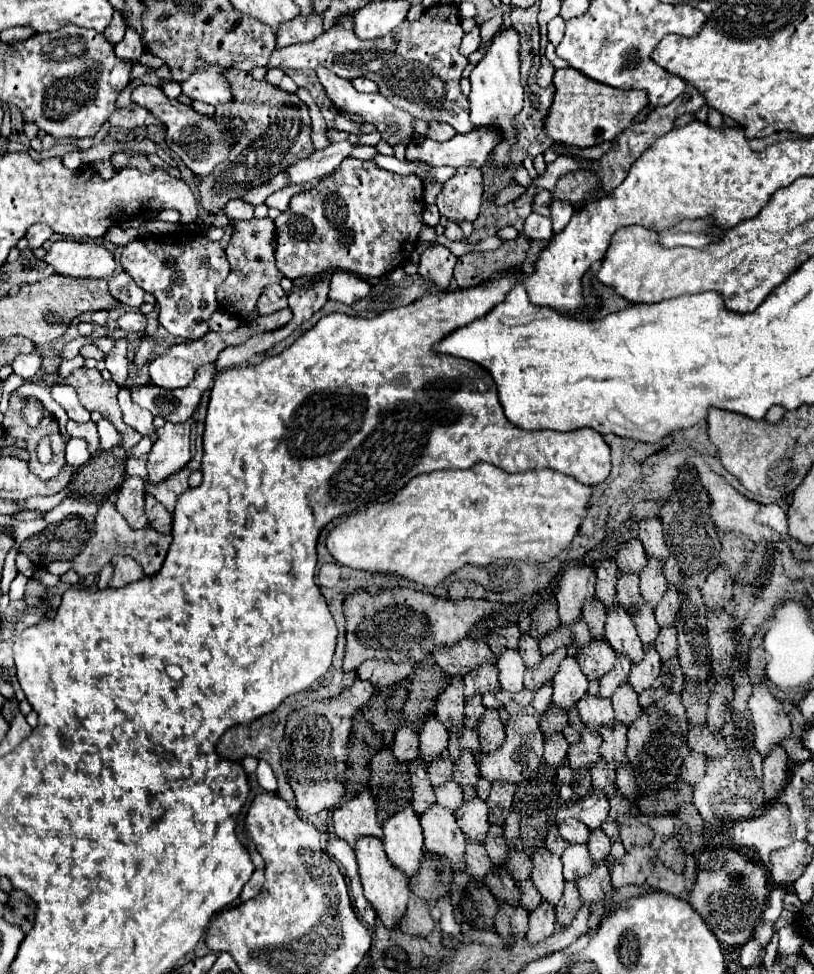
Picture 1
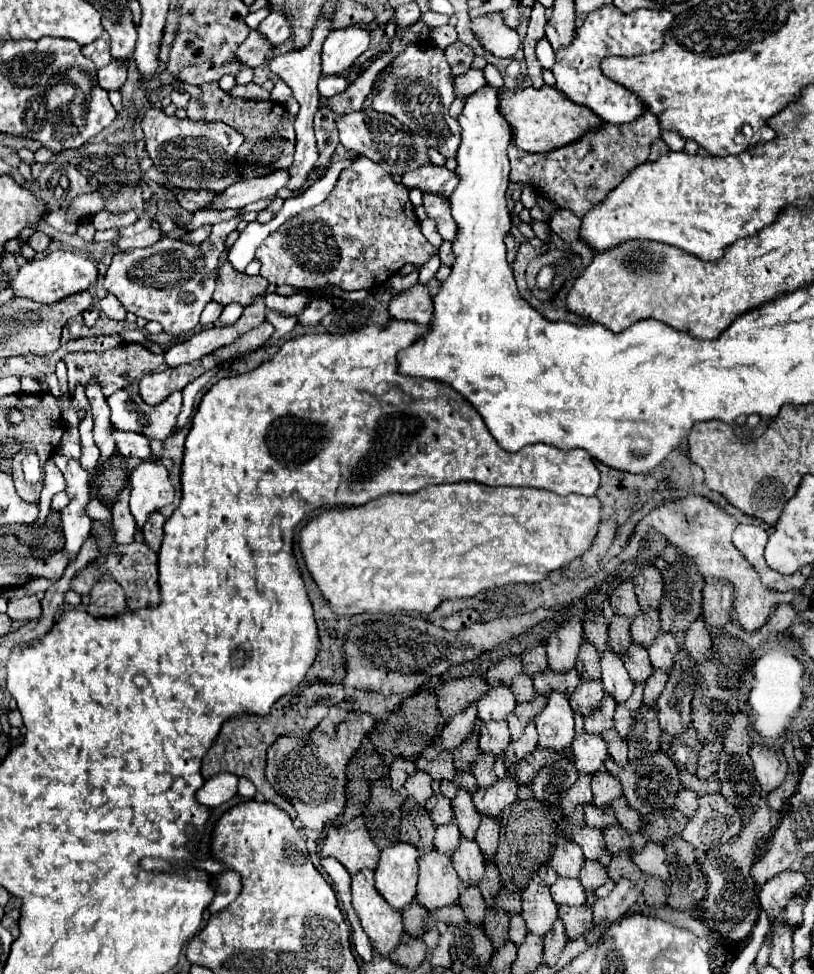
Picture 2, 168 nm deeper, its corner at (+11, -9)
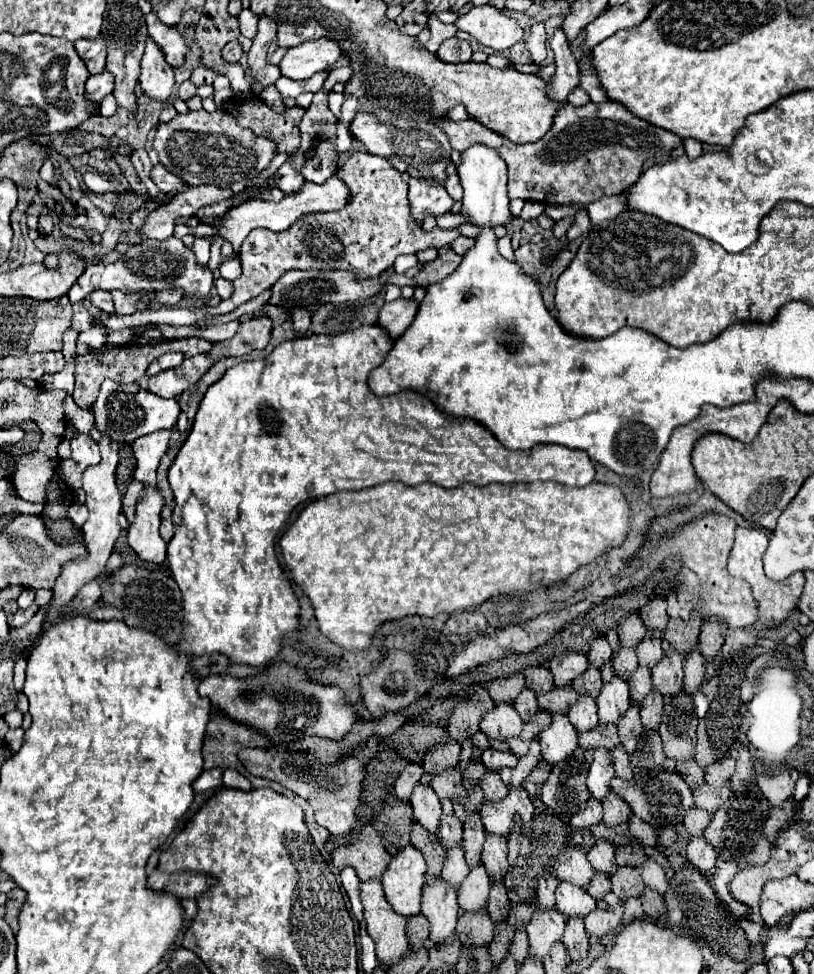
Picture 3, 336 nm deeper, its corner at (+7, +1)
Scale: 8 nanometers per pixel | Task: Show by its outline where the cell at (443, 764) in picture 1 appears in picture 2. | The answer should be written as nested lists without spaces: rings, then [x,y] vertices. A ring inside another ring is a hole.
[[[434,794],[434,796],[426,802],[426,810],[428,810],[434,826],[442,826],[442,824],[454,822],[452,806],[450,806],[450,802],[448,802],[442,794]]]

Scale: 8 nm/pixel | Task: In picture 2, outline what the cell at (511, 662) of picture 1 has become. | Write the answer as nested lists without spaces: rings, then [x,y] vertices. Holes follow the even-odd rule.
[[[496,686],[490,688],[488,694],[478,702],[478,718],[482,722],[508,720],[514,708],[516,708],[516,700],[512,690],[508,686]]]

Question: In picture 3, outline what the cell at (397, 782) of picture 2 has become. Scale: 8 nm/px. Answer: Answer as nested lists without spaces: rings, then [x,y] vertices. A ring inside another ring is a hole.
[[[410,762],[410,764],[400,772],[400,776],[398,776],[396,782],[394,782],[394,792],[396,792],[396,796],[402,798],[402,800],[410,800],[412,788],[414,788],[416,782],[422,778],[422,774],[424,774],[422,766],[416,764],[416,762]]]

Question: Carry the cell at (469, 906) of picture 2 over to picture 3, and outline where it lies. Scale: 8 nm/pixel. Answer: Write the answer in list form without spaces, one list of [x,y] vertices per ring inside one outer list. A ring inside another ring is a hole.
[[[488,910],[478,912],[460,912],[456,932],[460,934],[462,944],[466,946],[484,946],[492,940],[494,922],[488,916]]]

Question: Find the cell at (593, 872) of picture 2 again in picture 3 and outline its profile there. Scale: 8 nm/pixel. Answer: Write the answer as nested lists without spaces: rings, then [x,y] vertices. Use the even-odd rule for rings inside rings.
[[[594,872],[590,884],[588,884],[588,894],[596,900],[604,898],[604,894],[610,890],[610,878],[604,872]]]

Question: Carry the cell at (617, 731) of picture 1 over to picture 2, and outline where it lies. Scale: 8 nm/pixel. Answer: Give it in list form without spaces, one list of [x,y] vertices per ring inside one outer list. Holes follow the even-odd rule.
[[[600,770],[592,778],[592,792],[594,792],[594,806],[604,810],[608,808],[616,798],[622,796],[620,782],[610,776],[606,770]]]

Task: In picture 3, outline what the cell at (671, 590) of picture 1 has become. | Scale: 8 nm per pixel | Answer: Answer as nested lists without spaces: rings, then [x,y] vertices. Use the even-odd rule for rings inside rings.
[[[670,650],[668,654],[662,656],[662,660],[652,668],[652,684],[654,690],[662,692],[662,696],[672,696],[672,692],[682,690],[682,670],[684,664],[684,654]]]

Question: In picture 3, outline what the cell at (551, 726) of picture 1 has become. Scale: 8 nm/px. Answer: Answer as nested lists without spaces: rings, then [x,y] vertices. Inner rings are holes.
[[[540,760],[540,762],[538,762],[538,766],[530,772],[528,780],[524,782],[524,788],[528,790],[528,794],[530,794],[530,796],[538,794],[540,784],[542,784],[548,776],[550,776],[550,764],[548,764],[548,762],[544,762],[544,760]]]

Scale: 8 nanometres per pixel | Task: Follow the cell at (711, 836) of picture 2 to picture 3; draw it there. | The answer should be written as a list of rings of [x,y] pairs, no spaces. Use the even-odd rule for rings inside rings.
[[[692,836],[690,842],[688,842],[688,848],[686,848],[686,854],[688,854],[688,860],[700,870],[700,872],[710,872],[716,864],[716,848],[702,836]]]

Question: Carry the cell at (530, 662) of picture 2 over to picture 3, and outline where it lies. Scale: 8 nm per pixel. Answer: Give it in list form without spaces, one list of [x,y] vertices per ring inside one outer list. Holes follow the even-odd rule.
[[[546,664],[526,668],[526,670],[524,670],[524,676],[526,676],[526,686],[532,688],[536,694],[548,692],[548,690],[554,686],[552,672],[550,672],[550,668],[548,668]]]

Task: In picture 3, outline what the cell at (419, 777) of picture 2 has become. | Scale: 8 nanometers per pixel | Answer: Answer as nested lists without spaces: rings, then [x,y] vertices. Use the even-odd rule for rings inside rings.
[[[418,782],[414,786],[410,804],[414,808],[414,818],[430,832],[430,836],[436,836],[436,828],[438,828],[440,816],[442,816],[442,806],[440,806],[440,800],[438,800],[436,792],[432,790],[432,786]]]

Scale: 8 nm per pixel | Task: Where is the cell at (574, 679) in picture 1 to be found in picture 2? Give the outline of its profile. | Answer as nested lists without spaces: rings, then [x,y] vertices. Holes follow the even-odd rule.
[[[560,692],[548,696],[548,704],[540,716],[536,716],[538,746],[552,752],[566,750],[574,740],[574,718],[568,698]]]

